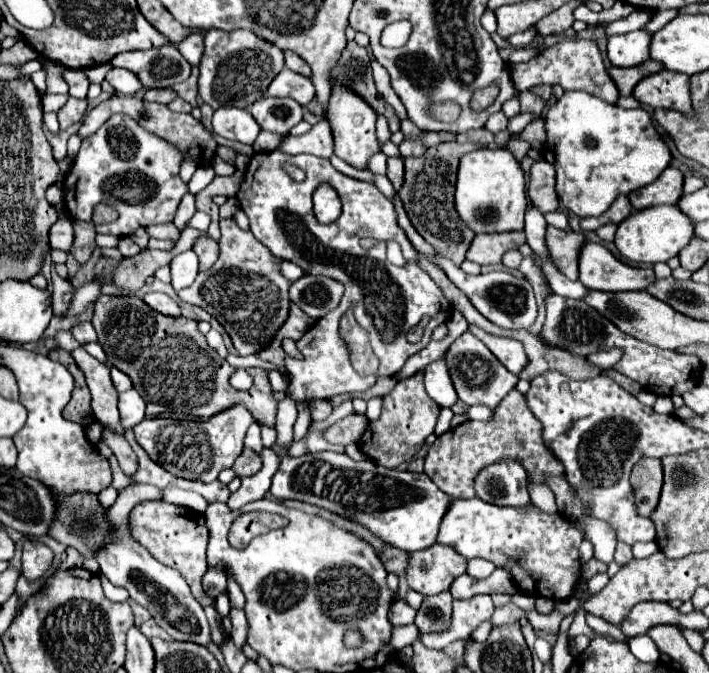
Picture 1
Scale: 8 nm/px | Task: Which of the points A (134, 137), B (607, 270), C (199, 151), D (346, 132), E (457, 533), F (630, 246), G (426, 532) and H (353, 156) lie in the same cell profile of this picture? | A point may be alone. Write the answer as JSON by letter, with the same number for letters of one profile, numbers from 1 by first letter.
{"A":1,"B":2,"C":3,"D":4,"E":5,"F":6,"G":7,"H":4}

